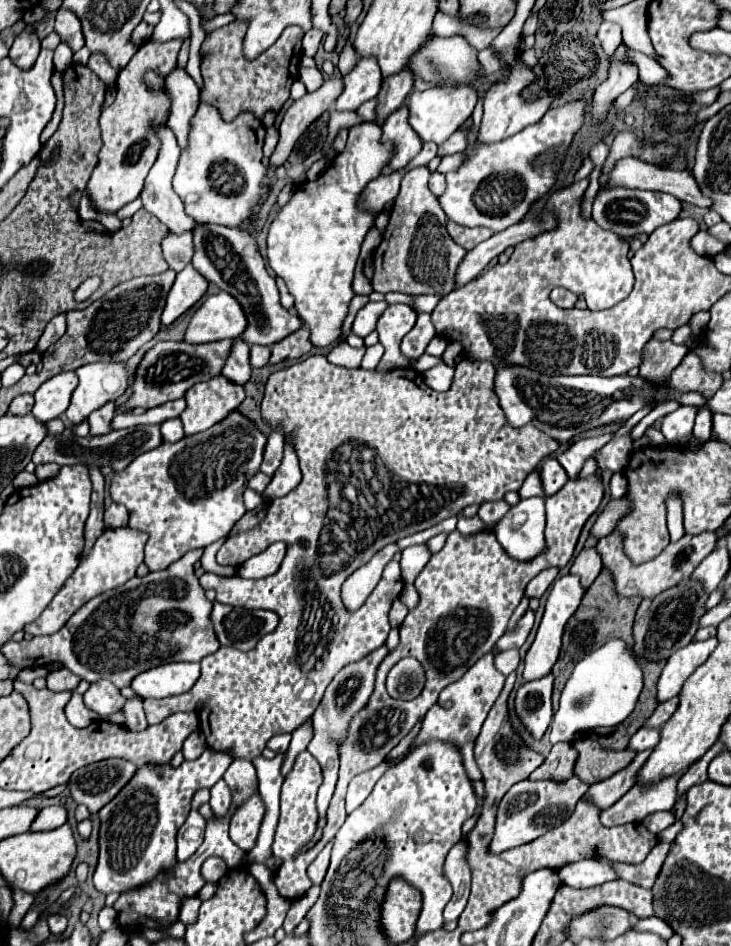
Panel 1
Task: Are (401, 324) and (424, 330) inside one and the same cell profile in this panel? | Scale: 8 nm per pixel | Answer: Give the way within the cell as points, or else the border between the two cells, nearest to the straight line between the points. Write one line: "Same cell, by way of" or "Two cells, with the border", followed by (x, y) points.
Two cells, with the border (411, 360), (409, 357), (406, 357), (402, 353), (401, 342), (402, 339), (414, 328), (414, 325), (417, 321), (417, 312)

